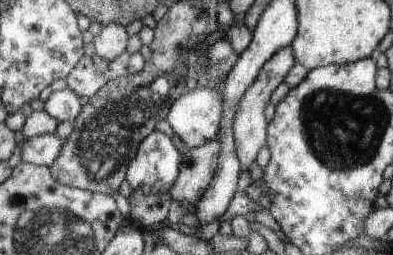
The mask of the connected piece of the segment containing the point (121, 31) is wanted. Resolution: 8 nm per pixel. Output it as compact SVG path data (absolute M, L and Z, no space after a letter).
M113 21L105 24L102 26L99 35L95 36L93 40L96 49L95 55L112 61L126 52L130 36L127 25Z

